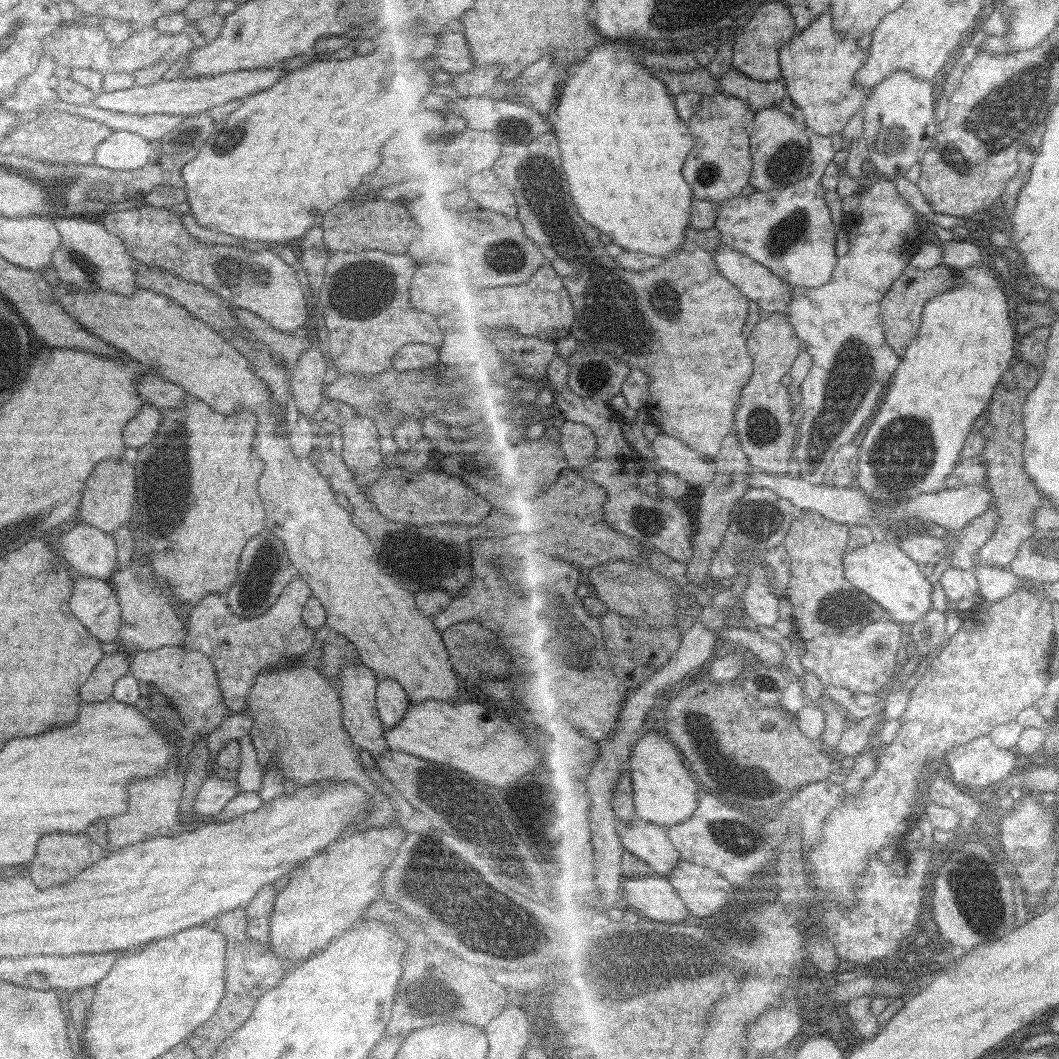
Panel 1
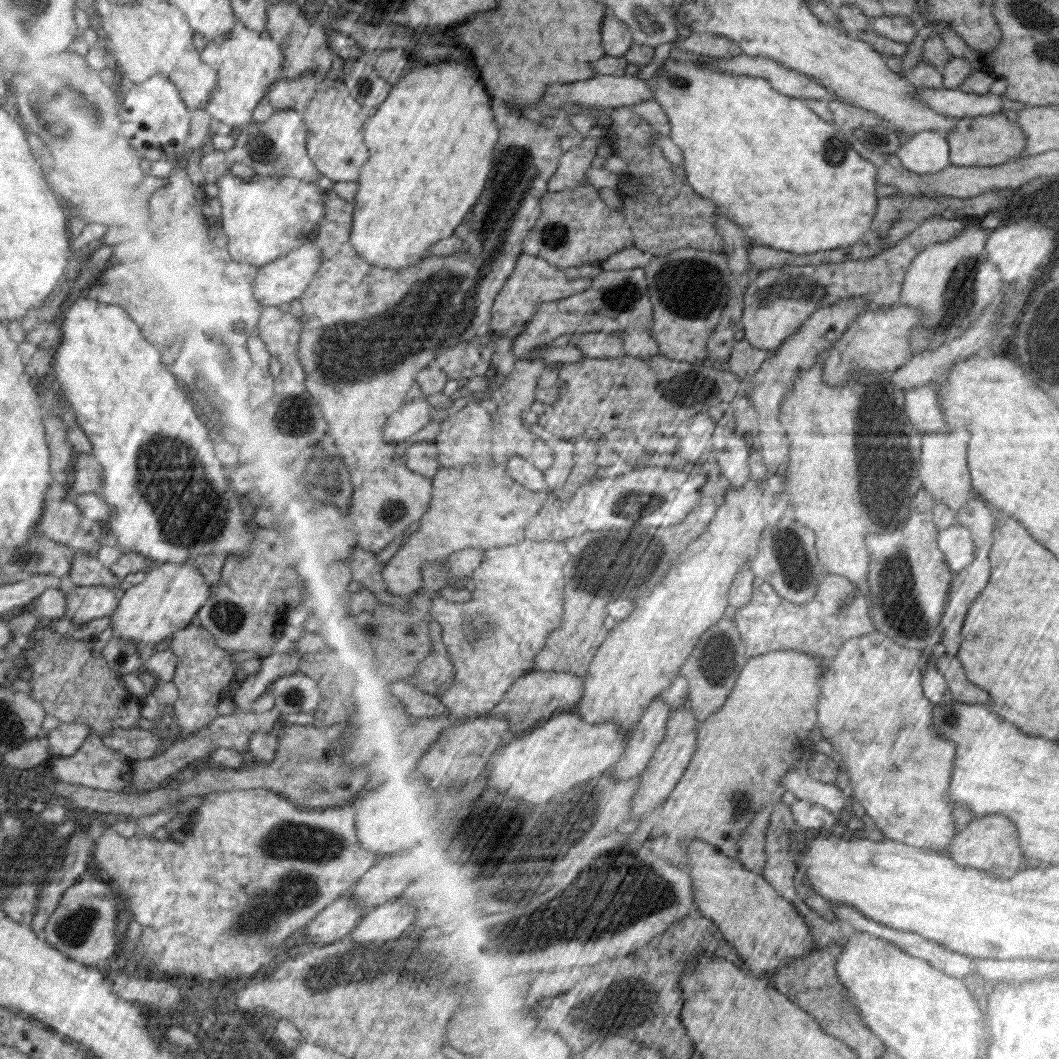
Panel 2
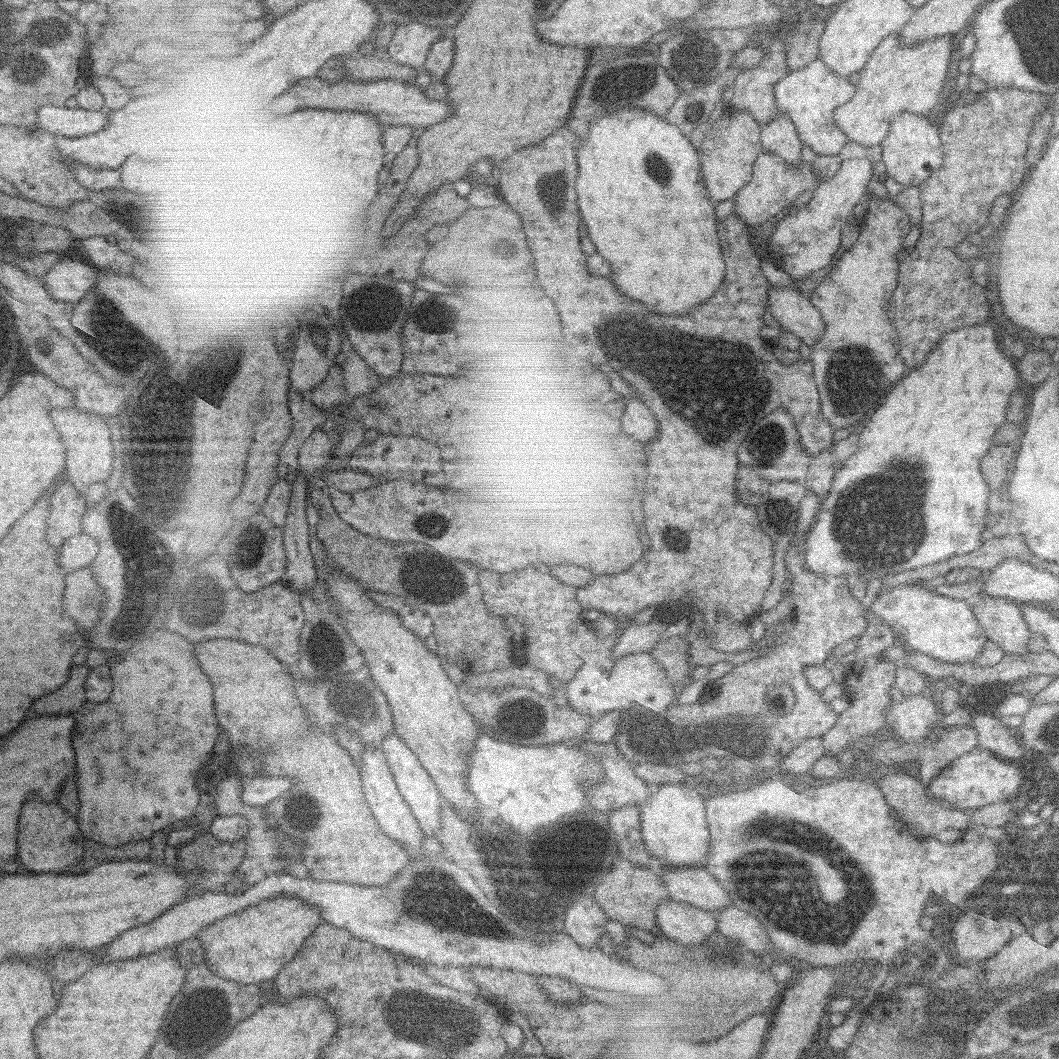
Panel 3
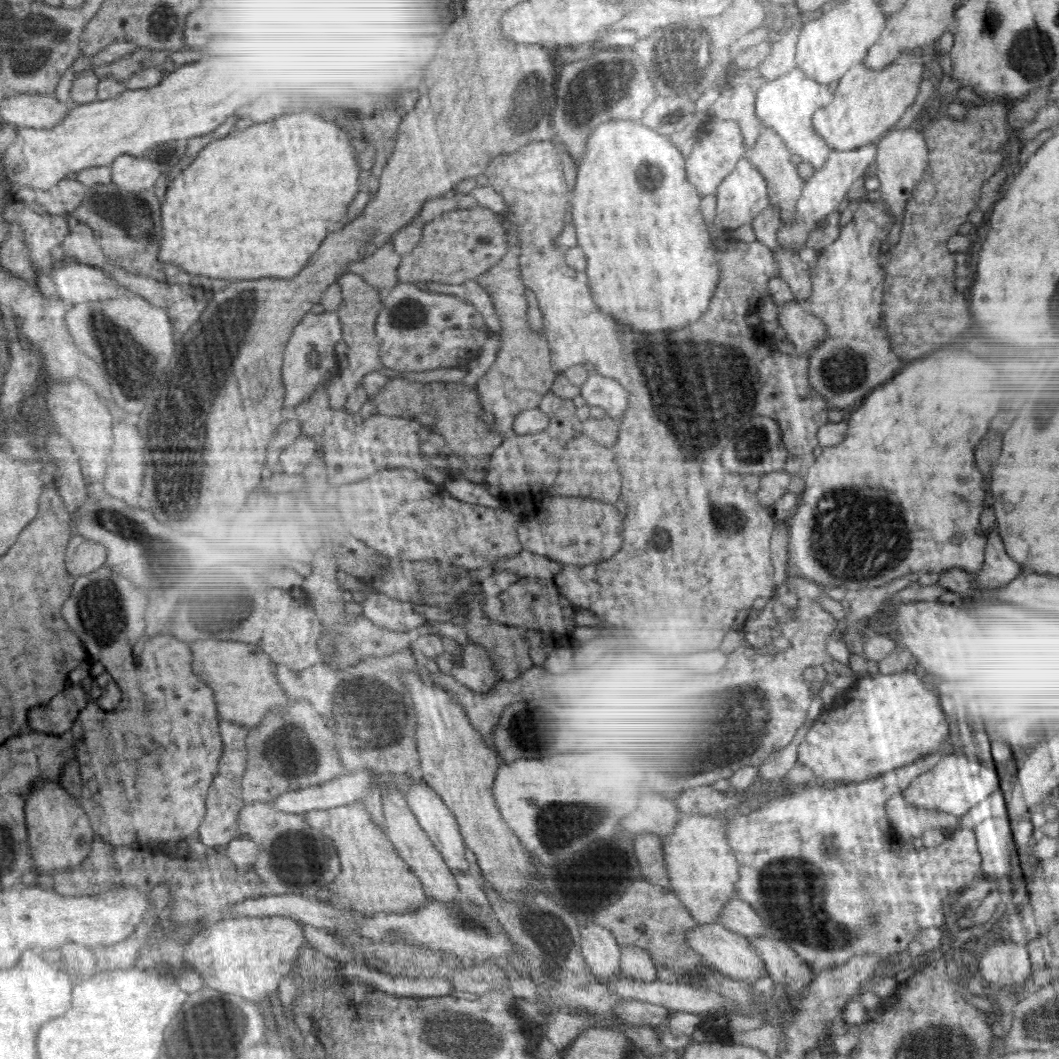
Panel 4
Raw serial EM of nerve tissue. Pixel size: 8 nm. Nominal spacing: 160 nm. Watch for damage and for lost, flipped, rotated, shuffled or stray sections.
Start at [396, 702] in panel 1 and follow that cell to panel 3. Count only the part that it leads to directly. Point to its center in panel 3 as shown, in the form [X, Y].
[421, 795]

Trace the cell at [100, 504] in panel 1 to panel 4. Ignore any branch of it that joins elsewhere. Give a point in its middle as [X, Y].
[79, 416]

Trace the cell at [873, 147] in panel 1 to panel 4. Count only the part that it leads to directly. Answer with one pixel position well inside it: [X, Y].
[901, 158]

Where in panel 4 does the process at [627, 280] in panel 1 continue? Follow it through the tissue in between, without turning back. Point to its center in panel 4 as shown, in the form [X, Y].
[694, 554]

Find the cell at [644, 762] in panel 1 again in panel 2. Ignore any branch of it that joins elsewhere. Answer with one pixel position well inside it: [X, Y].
[392, 817]

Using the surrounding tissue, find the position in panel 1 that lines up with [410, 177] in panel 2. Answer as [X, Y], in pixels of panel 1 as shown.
[645, 196]

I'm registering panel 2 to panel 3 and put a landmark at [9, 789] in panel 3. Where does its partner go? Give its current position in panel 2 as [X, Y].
[1032, 786]

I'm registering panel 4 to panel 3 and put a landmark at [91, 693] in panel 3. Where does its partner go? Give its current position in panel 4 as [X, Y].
[103, 701]

